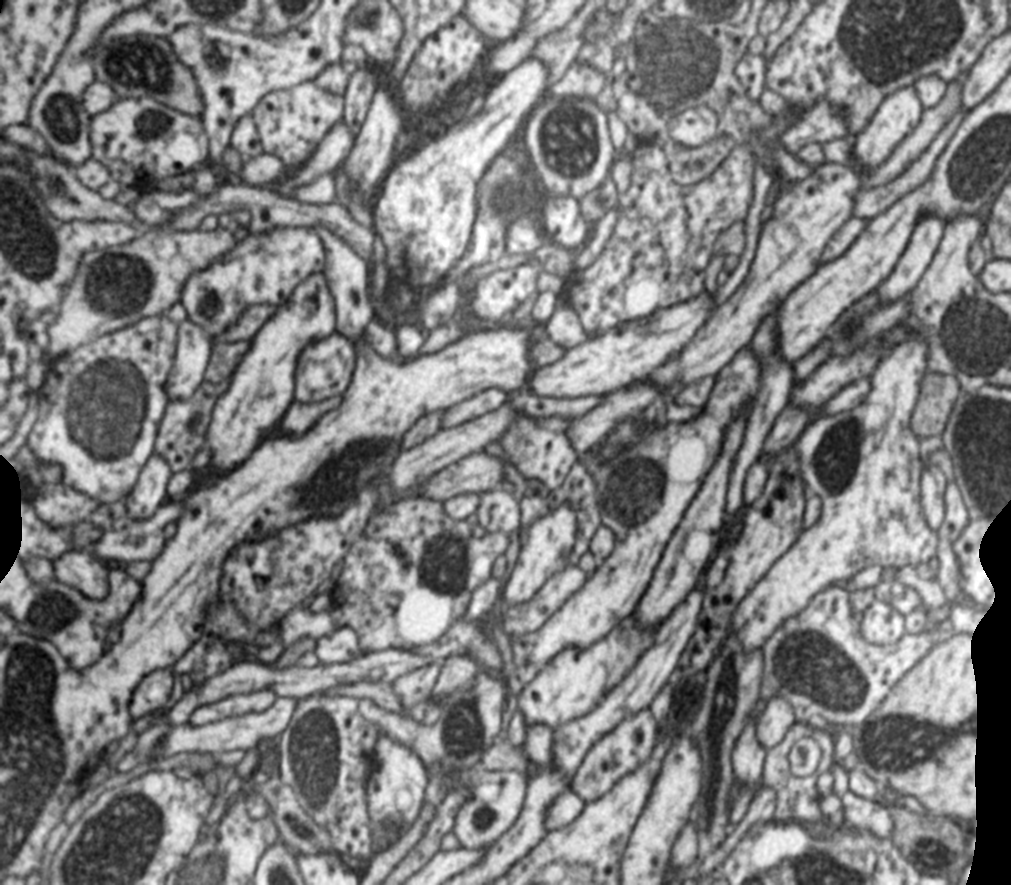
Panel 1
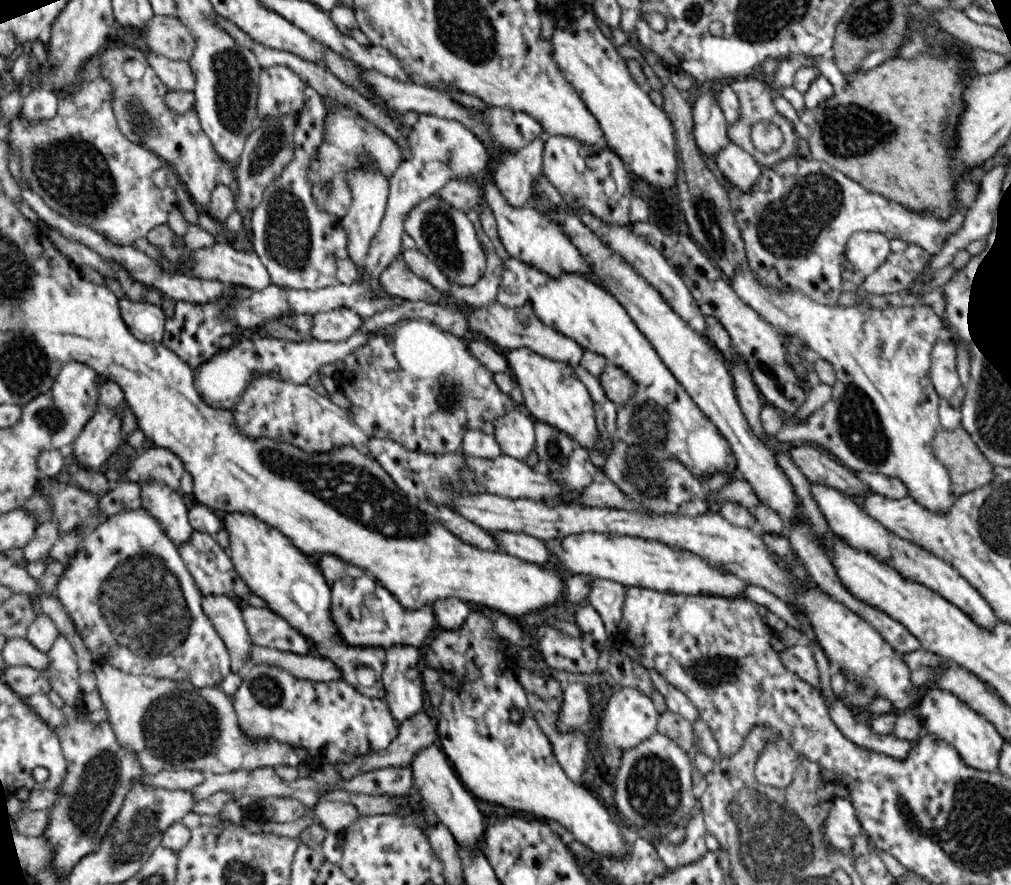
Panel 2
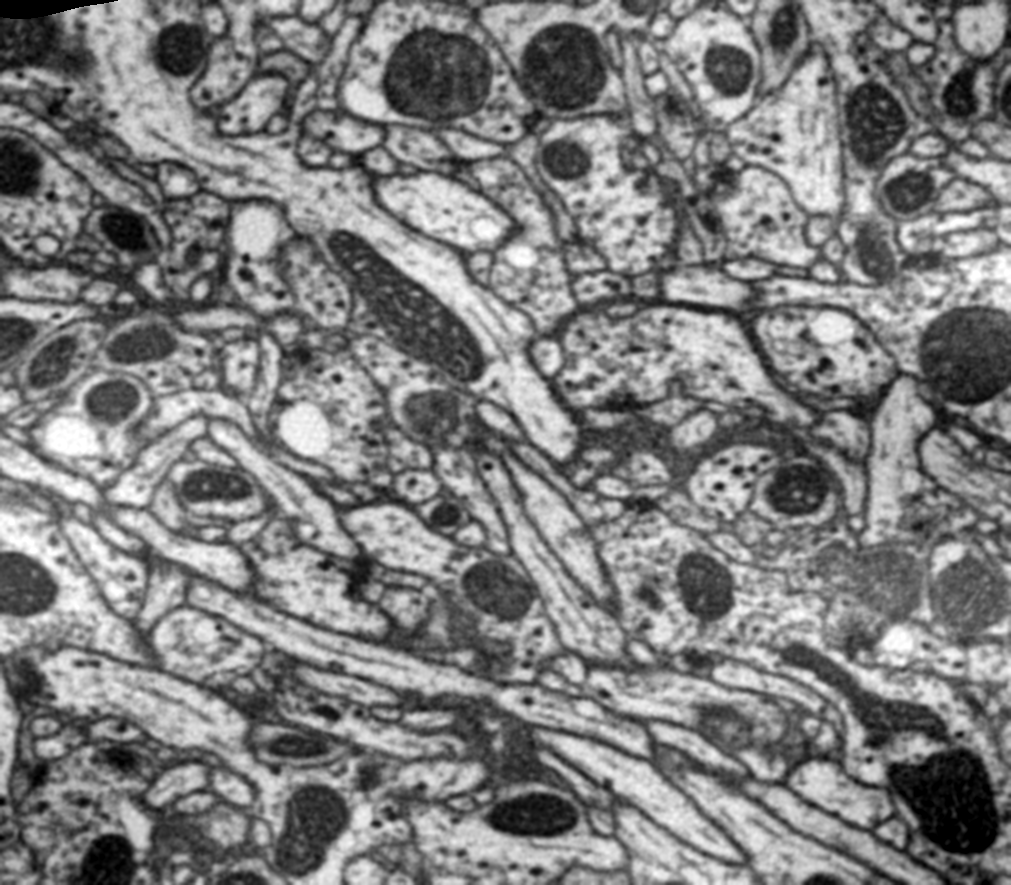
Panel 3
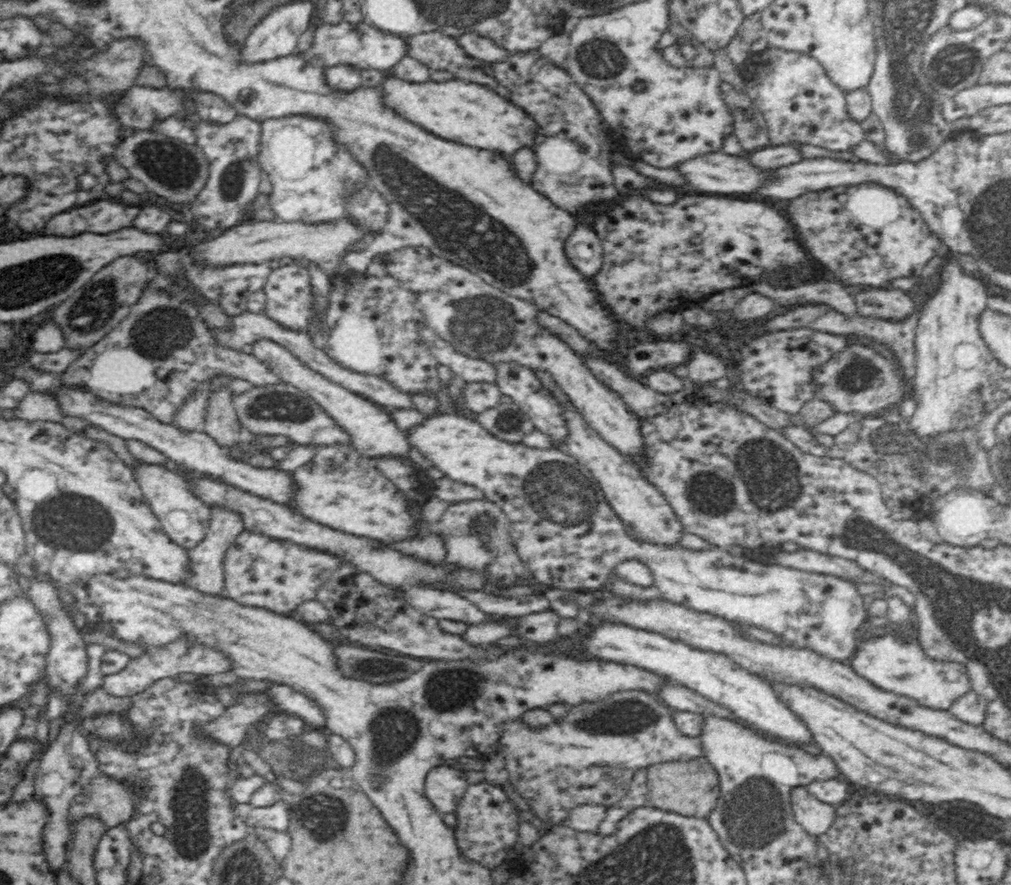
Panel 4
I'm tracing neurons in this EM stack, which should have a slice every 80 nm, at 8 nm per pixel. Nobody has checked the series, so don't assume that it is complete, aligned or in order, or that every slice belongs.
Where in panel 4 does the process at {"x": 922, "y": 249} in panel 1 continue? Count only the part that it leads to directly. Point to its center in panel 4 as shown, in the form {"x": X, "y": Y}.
{"x": 753, "y": 702}

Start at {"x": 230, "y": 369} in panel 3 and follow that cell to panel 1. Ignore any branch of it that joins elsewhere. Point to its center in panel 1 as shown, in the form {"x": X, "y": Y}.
{"x": 342, "y": 643}

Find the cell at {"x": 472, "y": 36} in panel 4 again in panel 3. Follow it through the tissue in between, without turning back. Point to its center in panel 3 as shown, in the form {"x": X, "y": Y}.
{"x": 465, "y": 146}

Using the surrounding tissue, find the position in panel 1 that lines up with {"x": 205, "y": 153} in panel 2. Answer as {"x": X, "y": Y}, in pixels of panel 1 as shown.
{"x": 248, "y": 843}

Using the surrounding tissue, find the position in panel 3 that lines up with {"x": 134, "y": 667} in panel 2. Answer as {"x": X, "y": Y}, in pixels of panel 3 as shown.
{"x": 493, "y": 47}

